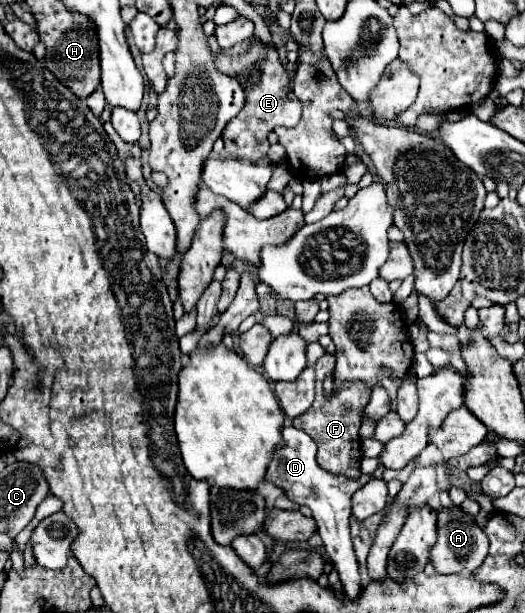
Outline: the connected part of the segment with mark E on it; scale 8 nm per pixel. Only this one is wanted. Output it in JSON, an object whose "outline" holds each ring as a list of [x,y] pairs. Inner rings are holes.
{"outline":[[[260,44],[260,46],[254,46],[250,48],[248,54],[244,56],[236,56],[236,58],[230,58],[226,54],[220,54],[216,56],[216,68],[220,68],[224,74],[236,74],[236,72],[246,72],[248,76],[248,70],[252,66],[252,62],[256,58],[264,58],[262,60],[262,80],[256,84],[256,86],[250,86],[250,82],[246,80],[246,92],[248,92],[248,100],[242,108],[242,112],[224,128],[224,144],[226,144],[226,152],[234,158],[242,158],[242,160],[252,160],[252,162],[258,162],[258,160],[264,160],[266,154],[268,154],[268,132],[274,130],[276,126],[284,124],[284,126],[296,126],[296,122],[300,120],[300,102],[298,98],[290,98],[292,90],[290,90],[290,78],[288,78],[288,72],[284,70],[282,62],[278,60],[278,52],[266,44]]]}

